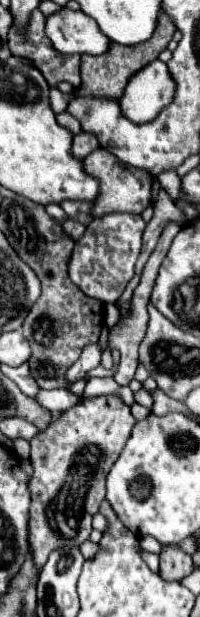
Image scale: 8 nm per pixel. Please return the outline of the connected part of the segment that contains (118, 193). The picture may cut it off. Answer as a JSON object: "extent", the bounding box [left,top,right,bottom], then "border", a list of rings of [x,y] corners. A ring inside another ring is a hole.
{"extent":[84,148,152,216],"border":[[[104,148],[94,150],[94,154],[84,158],[84,172],[90,174],[92,178],[98,178],[100,190],[98,190],[98,198],[92,204],[92,216],[104,216],[110,212],[132,212],[132,214],[142,214],[142,210],[148,206],[150,202],[150,186],[152,186],[152,176],[146,174],[146,170],[130,170],[122,166],[114,154],[110,154]]]}

